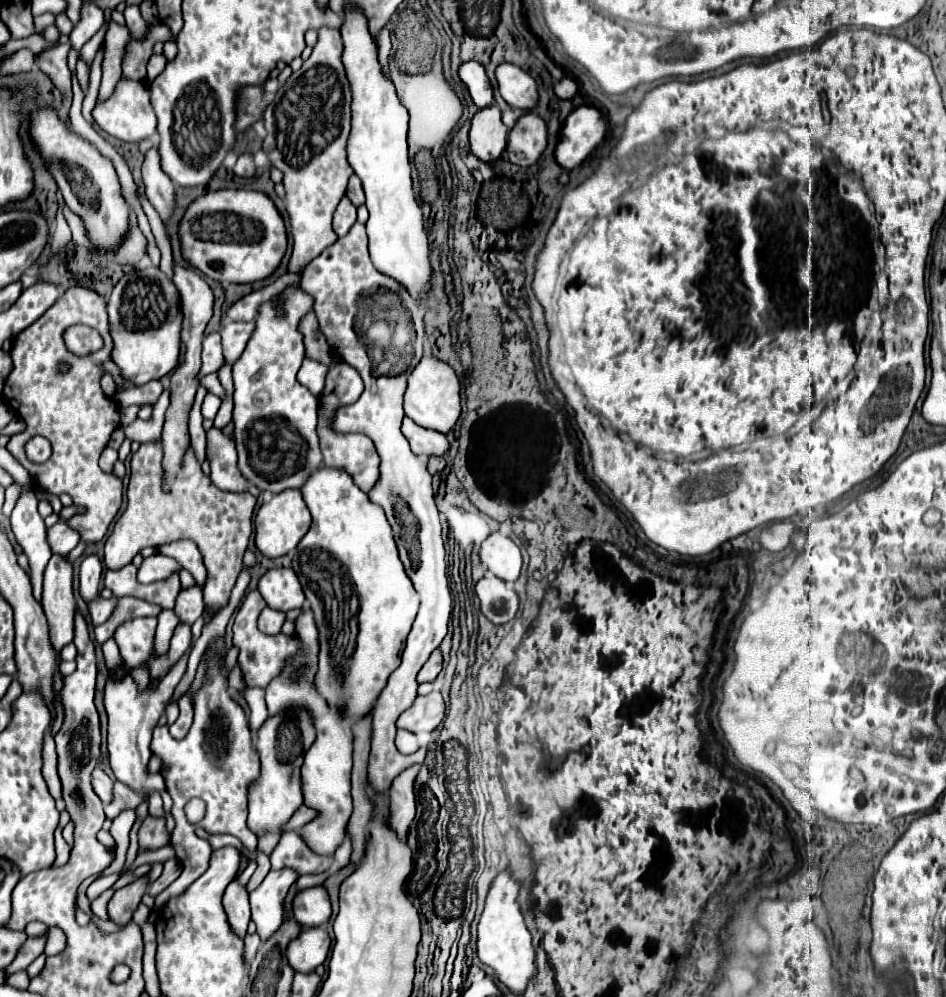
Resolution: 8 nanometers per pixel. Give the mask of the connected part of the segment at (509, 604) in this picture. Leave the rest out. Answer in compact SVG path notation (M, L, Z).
M483 577L477 581L475 591L481 601L481 611L491 623L503 625L515 617L519 609L519 595L513 585L507 585L499 577Z

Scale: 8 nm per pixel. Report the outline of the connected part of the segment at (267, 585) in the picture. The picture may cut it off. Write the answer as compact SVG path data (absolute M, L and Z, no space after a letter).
M269 569L259 581L259 593L271 609L291 611L303 607L305 595L297 575L289 569Z

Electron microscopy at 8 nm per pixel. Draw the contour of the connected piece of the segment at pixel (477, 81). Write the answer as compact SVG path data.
M469 61L469 63L461 63L459 67L459 77L461 81L467 85L473 103L479 109L485 109L485 105L493 105L493 87L491 81L485 73L485 67L477 61Z

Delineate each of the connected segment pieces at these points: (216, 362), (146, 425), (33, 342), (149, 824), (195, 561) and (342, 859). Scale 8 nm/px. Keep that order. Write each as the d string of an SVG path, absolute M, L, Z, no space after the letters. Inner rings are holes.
M209 333L205 339L203 339L203 353L201 353L201 369L199 369L199 379L209 375L209 373L215 373L223 363L223 353L221 353L221 335L219 333Z
M164 389L157 403L153 406L152 416L148 421L137 418L130 425L123 427L126 438L139 443L156 441L160 438L166 410L170 403L170 393Z
M69 287L53 305L47 309L25 333L19 333L13 339L11 359L13 371L5 379L3 401L13 409L23 421L25 429L17 435L11 435L7 451L29 471L35 485L47 493L61 495L69 493L75 505L83 505L85 513L69 519L69 525L81 533L81 539L87 543L99 541L113 517L117 515L123 501L123 483L115 475L107 475L99 469L97 461L103 449L107 447L113 431L121 425L121 413L113 399L109 399L101 389L101 377L105 369L103 361L111 361L113 339L109 335L109 315L107 301L97 291L89 287ZM69 325L89 325L97 329L105 341L103 349L89 355L77 357L65 349L61 333ZM61 365L67 365L67 371L61 371ZM33 435L43 435L51 441L53 455L49 461L35 465L25 457L25 443Z
M151 817L143 821L139 829L139 849L159 849L169 845L169 831L165 827L165 817Z
M175 541L175 543L163 545L163 547L159 547L159 553L173 557L181 565L181 569L187 569L195 577L195 581L201 587L205 585L205 577L207 577L205 565L203 565L201 553L193 541Z
M346 831L342 844L335 851L335 863L337 864L338 869L345 867L349 863L351 853L351 839L348 832Z

